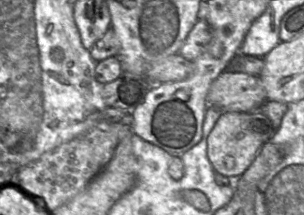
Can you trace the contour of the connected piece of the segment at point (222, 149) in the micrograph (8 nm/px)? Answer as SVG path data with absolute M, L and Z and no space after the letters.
M245 112L222 113L207 139L207 157L215 172L226 177L241 176L264 145L264 135L250 130L251 115Z

